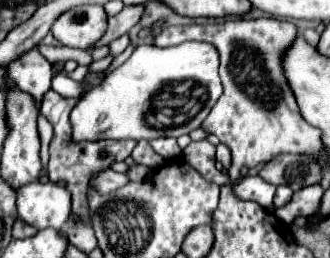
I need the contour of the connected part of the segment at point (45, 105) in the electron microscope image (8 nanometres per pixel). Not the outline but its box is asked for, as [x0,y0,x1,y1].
[42,91,138,219]

